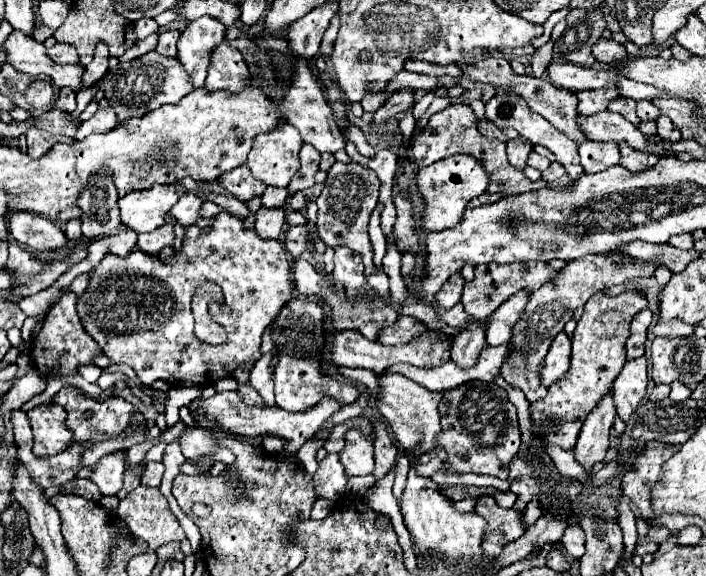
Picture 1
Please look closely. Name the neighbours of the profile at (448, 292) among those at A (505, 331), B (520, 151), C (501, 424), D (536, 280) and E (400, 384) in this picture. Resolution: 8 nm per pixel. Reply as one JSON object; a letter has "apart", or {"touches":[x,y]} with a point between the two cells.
{"A":"apart","B":"apart","C":"apart","D":{"touches":[461,292]},"E":"apart"}

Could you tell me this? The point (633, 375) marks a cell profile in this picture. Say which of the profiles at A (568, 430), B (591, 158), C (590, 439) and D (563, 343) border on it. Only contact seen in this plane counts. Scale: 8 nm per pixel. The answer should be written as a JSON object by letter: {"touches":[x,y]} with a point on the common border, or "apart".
{"A":{"touches":[619,373]},"B":"apart","C":{"touches":[614,403]},"D":"apart"}

